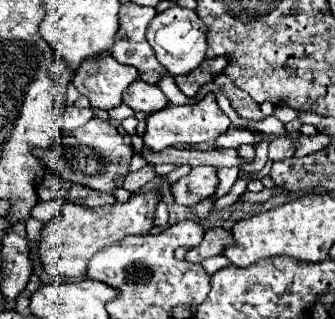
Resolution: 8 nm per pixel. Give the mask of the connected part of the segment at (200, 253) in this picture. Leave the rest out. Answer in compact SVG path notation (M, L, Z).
M216 227L216 229L208 229L202 243L192 247L188 253L186 253L186 259L192 261L192 263L200 263L208 257L214 257L214 255L220 255L226 245L232 245L234 243L234 237L230 231L222 229L222 227Z

